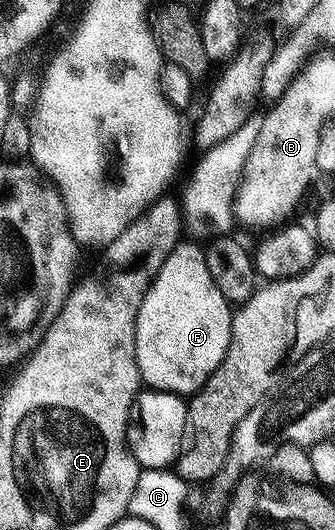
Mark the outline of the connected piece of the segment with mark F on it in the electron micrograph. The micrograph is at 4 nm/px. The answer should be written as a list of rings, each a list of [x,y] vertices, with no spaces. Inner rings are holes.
[[[181,242],[162,262],[158,274],[142,298],[142,306],[136,319],[136,357],[140,379],[149,389],[158,392],[174,392],[177,396],[191,397],[214,374],[230,346],[233,305],[218,290],[206,266],[207,251],[199,243]]]

